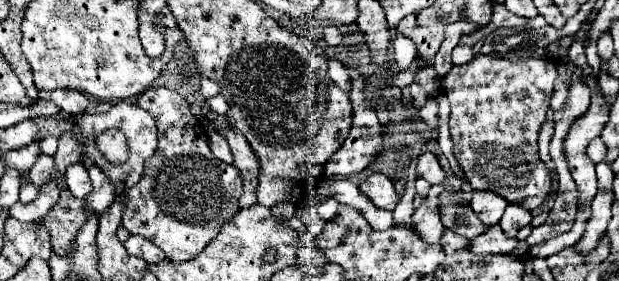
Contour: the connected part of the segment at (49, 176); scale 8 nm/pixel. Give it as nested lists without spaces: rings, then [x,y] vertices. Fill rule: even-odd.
[[[40,155],[36,159],[36,163],[32,165],[30,169],[30,179],[32,183],[40,189],[44,183],[50,183],[50,181],[56,181],[58,185],[62,183],[60,179],[60,173],[54,169],[54,159],[50,155]]]

